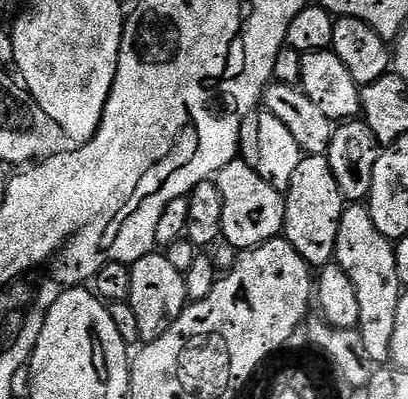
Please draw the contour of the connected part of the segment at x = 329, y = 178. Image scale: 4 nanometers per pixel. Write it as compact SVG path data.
M304 154L293 169L291 181L285 191L283 229L287 243L297 249L307 266L318 269L335 258L339 218L345 208L345 197L339 192L337 181L323 155Z

